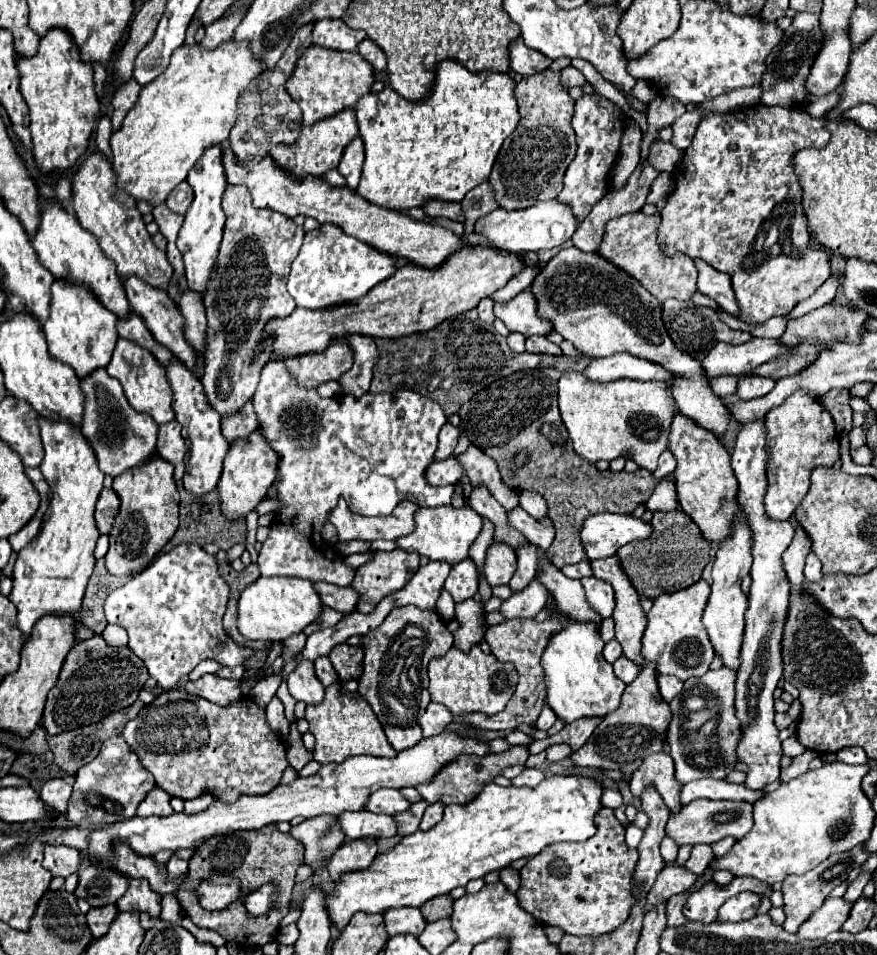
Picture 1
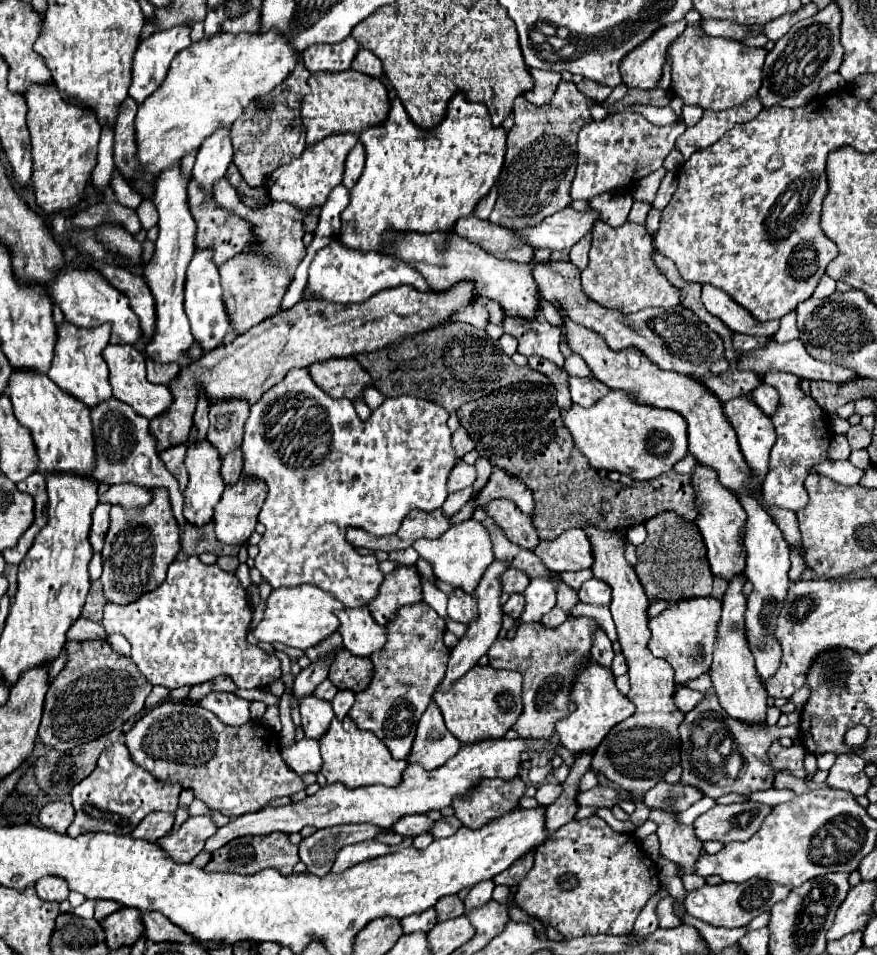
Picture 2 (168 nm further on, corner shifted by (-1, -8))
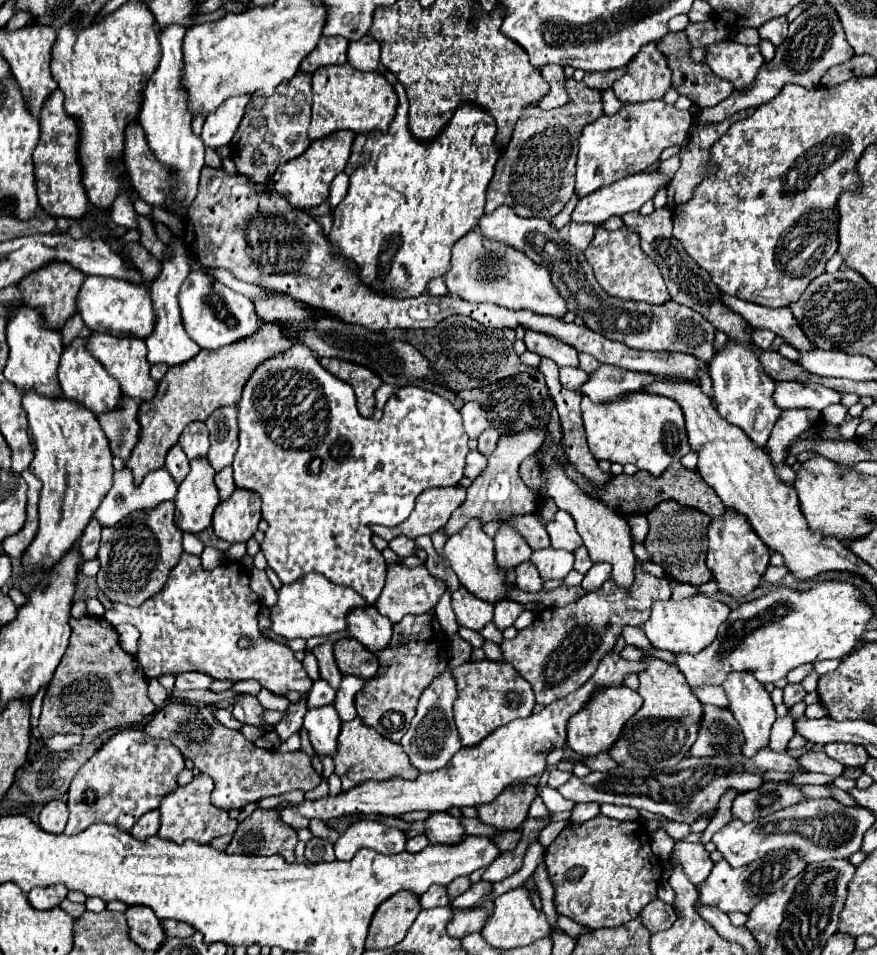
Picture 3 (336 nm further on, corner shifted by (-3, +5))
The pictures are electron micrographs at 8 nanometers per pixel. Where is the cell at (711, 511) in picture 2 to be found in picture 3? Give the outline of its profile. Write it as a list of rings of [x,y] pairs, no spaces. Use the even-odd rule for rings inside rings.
[[[726,509],[720,517],[712,517],[710,529],[708,529],[708,569],[714,573],[714,579],[720,587],[720,591],[730,593],[732,597],[744,597],[754,587],[760,585],[760,577],[768,567],[768,547],[766,543],[756,535],[748,519],[740,513],[734,513],[732,509]]]

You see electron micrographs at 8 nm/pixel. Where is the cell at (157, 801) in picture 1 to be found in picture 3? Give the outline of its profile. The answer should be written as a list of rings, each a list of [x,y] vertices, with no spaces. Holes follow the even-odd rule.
[[[152,809],[148,813],[144,813],[144,817],[140,817],[140,821],[136,821],[136,825],[130,829],[130,833],[136,839],[146,839],[150,835],[156,835],[160,827],[160,811]]]

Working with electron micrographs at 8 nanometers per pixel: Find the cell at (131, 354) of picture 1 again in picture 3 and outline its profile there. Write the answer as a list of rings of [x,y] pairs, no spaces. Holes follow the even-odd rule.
[[[92,333],[88,339],[88,351],[104,365],[104,369],[120,383],[124,395],[140,401],[150,401],[156,395],[156,381],[150,377],[150,363],[146,359],[144,339],[138,337],[116,337],[108,333]]]

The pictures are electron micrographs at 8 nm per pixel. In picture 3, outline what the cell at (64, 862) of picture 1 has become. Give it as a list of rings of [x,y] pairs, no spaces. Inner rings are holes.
[[[50,885],[50,887],[36,887],[28,893],[28,901],[30,905],[34,905],[36,909],[52,909],[56,905],[60,905],[62,899],[66,899],[68,889],[66,885]]]

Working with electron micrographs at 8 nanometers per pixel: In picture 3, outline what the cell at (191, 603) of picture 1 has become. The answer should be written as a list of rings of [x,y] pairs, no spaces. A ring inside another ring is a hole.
[[[182,553],[178,565],[170,571],[166,585],[156,597],[146,599],[140,607],[112,603],[112,609],[104,613],[104,619],[110,625],[132,623],[140,631],[136,657],[144,665],[148,677],[200,671],[214,679],[256,679],[276,695],[284,695],[286,691],[310,691],[312,679],[302,663],[296,661],[294,651],[278,641],[262,637],[258,631],[258,611],[260,599],[250,589],[250,577],[244,567],[226,561],[224,565],[206,571],[198,555]],[[242,637],[248,637],[252,645],[246,649],[238,647]]]

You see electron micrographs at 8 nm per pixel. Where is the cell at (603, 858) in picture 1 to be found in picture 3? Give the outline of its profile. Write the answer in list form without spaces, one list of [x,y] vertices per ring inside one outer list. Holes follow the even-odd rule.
[[[596,815],[590,821],[584,821],[580,825],[570,821],[546,849],[544,863],[546,863],[550,883],[554,887],[556,911],[560,915],[576,919],[576,923],[580,923],[582,927],[588,927],[588,929],[620,927],[620,925],[632,921],[644,909],[644,905],[656,897],[656,889],[658,889],[662,871],[664,871],[660,859],[650,849],[648,831],[642,823],[616,821],[606,815]],[[570,899],[584,899],[584,907],[578,913],[574,913],[570,907]]]

